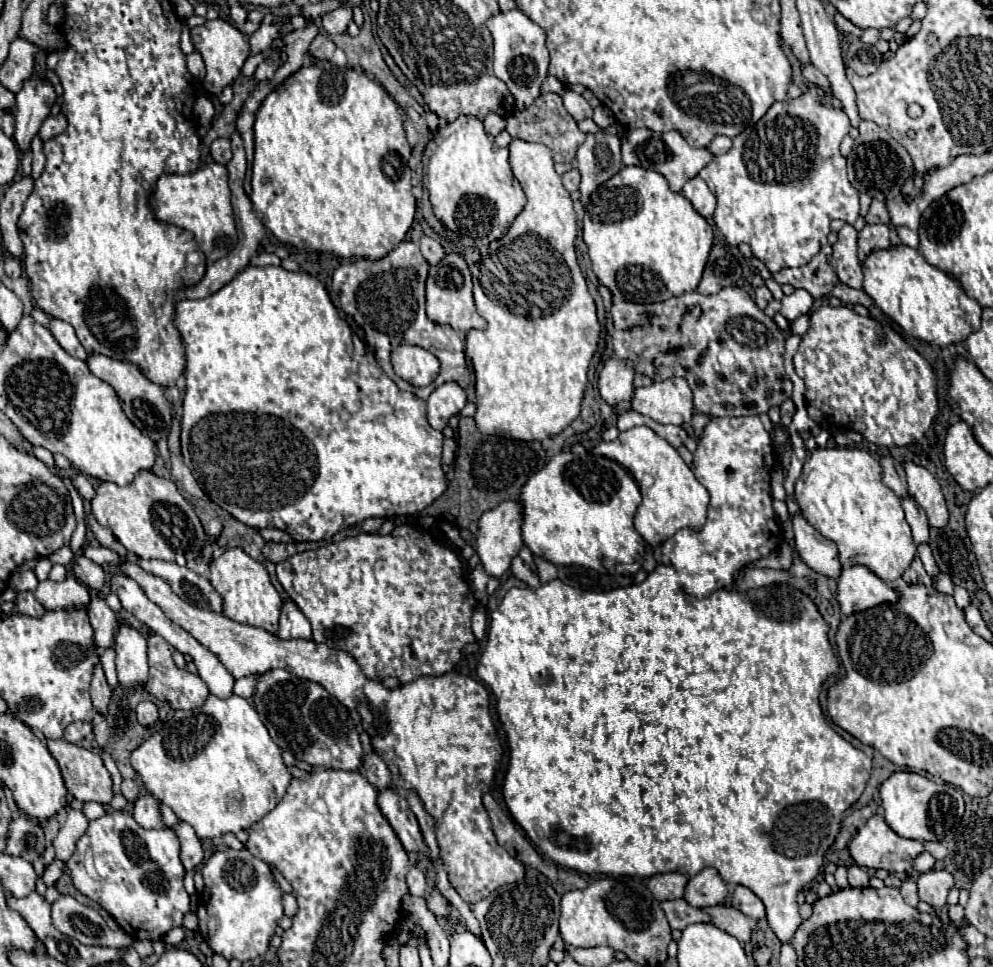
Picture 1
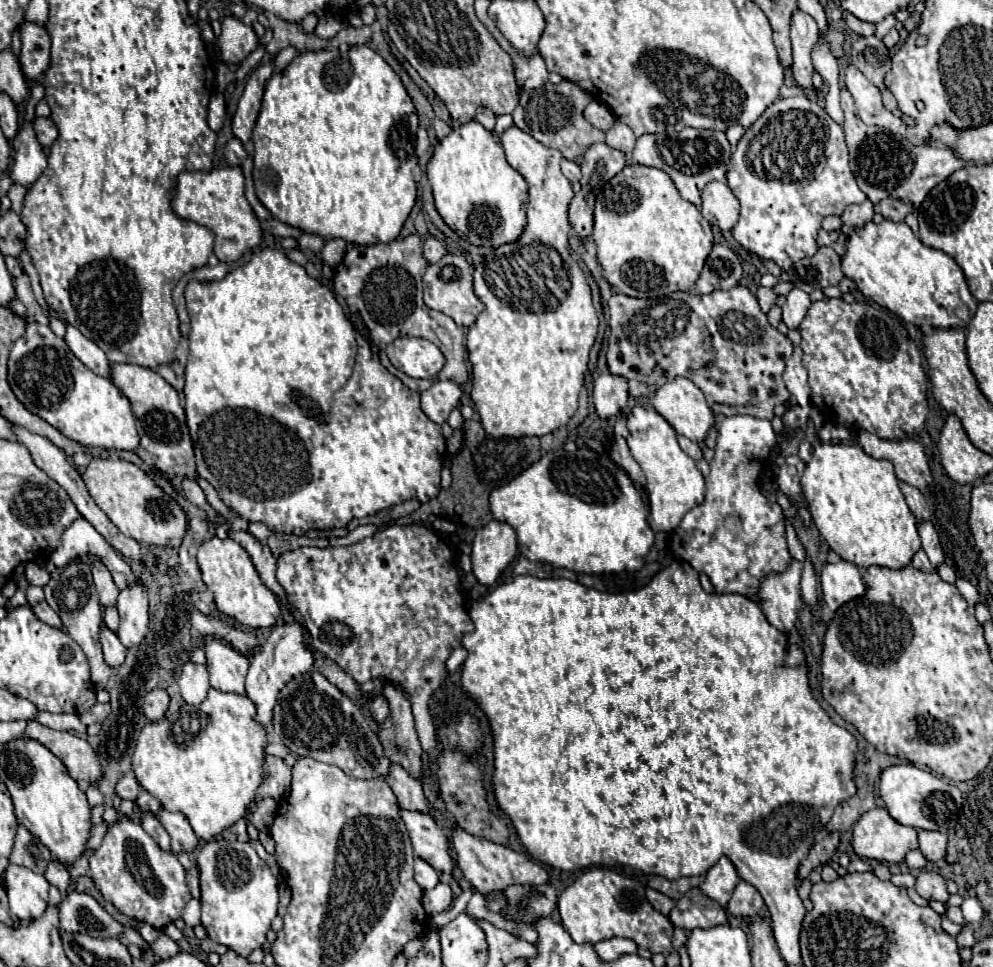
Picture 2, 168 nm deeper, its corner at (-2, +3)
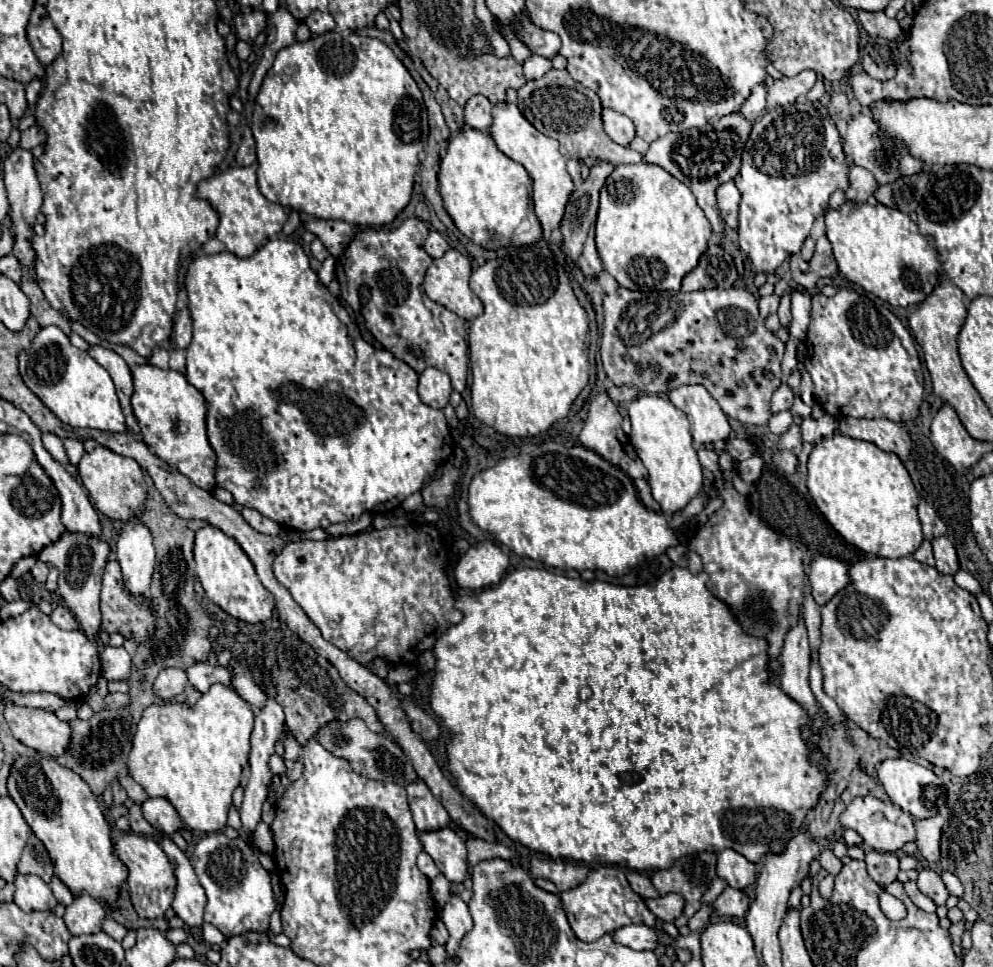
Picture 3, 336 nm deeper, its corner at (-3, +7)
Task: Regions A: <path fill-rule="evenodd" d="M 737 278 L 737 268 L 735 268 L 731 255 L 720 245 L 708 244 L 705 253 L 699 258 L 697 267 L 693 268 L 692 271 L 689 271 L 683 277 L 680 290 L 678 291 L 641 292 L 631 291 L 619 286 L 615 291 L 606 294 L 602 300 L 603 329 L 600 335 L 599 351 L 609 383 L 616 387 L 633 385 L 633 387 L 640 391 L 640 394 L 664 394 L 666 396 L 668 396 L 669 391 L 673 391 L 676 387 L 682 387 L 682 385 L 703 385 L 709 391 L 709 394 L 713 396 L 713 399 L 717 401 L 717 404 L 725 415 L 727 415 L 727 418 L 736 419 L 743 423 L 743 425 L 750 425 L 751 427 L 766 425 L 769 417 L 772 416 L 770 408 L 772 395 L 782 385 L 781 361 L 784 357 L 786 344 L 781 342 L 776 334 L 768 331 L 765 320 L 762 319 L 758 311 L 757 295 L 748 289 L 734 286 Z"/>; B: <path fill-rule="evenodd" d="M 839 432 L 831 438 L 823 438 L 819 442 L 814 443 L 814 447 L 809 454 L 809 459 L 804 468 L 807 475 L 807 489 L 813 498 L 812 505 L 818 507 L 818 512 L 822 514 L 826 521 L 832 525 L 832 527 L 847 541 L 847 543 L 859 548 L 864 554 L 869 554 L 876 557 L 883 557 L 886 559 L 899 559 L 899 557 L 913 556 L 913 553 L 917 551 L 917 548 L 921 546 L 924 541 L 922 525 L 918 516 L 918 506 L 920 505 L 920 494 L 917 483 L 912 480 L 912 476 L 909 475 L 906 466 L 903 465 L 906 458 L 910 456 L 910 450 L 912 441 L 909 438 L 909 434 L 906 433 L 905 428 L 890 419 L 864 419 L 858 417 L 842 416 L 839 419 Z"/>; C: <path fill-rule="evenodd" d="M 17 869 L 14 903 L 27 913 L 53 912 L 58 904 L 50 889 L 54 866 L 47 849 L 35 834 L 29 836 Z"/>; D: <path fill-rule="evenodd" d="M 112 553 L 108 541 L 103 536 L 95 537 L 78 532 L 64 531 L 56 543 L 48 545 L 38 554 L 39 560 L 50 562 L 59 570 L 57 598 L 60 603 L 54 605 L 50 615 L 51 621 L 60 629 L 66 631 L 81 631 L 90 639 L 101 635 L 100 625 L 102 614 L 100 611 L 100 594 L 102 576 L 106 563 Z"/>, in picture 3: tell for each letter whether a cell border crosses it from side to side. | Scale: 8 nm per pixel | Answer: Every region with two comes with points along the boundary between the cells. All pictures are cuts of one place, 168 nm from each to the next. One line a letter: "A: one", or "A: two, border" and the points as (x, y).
A: two, border (733, 286), (694, 291), (680, 290)
B: two, border (838, 432), (874, 442), (883, 450), (894, 452), (903, 462)
C: two, border (18, 874), (36, 874), (49, 884)
D: two, border (60, 603), (73, 614), (80, 629)

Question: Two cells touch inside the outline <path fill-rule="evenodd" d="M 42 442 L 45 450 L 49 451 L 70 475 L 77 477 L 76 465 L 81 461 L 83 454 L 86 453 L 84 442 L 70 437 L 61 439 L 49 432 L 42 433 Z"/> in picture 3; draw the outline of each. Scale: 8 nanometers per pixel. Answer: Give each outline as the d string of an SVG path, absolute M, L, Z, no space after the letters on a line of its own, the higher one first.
M46 432L42 433L42 442L45 450L49 451L55 460L65 467L65 470L68 471L70 475L77 477L76 466L73 466L73 464L69 463L69 459L65 454L62 439L53 433Z
M65 437L62 439L63 447L65 448L65 454L69 459L69 463L76 466L79 461L81 461L81 457L86 453L86 449L84 448L84 442L79 441L79 439L72 439L70 437Z

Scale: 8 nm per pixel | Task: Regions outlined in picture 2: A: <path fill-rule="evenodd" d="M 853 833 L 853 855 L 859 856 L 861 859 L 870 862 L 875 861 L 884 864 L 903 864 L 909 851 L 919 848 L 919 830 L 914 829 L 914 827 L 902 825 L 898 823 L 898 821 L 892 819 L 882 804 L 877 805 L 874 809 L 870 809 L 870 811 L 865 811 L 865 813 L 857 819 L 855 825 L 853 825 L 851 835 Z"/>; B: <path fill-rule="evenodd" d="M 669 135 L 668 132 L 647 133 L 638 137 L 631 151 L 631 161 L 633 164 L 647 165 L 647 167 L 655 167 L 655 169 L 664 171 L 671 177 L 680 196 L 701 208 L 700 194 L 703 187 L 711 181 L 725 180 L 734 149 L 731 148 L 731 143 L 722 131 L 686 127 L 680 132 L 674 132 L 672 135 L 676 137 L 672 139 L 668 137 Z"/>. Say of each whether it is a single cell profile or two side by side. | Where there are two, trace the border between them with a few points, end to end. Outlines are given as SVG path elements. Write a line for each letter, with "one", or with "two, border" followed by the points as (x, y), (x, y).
A: one
B: one

